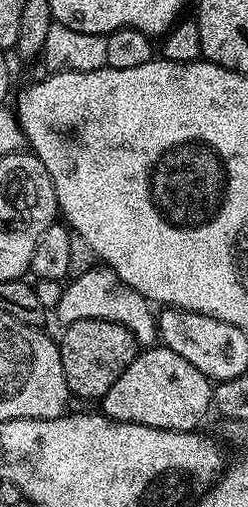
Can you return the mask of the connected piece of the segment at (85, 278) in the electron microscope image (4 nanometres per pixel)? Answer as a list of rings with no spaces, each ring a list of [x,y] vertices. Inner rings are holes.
[[[94,265],[71,278],[62,290],[60,303],[54,310],[63,326],[71,325],[80,319],[104,319],[108,322],[120,323],[133,332],[139,346],[150,347],[157,342],[157,314],[142,293],[122,285],[114,271],[104,265]]]

